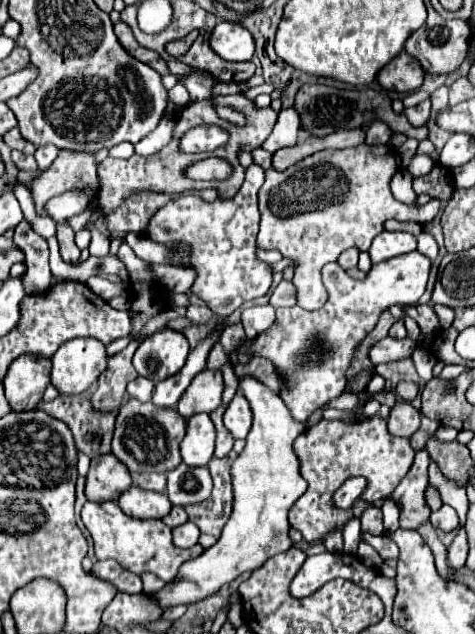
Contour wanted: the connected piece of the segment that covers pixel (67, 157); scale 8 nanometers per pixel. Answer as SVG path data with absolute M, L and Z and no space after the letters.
M60 150L58 158L52 162L52 166L48 170L44 170L42 176L38 176L32 182L30 190L32 190L34 202L36 202L38 214L46 216L44 204L52 196L62 194L72 188L84 188L84 186L100 188L100 178L96 174L94 156L86 154L86 152Z

